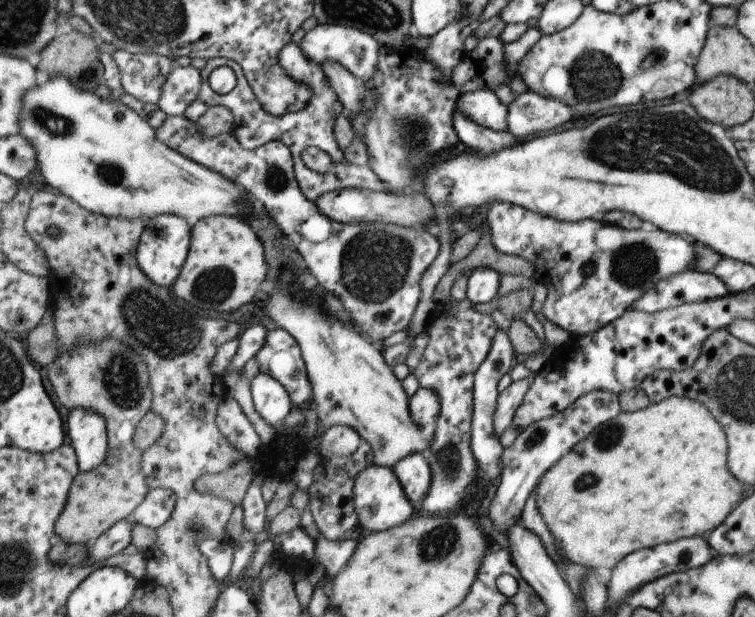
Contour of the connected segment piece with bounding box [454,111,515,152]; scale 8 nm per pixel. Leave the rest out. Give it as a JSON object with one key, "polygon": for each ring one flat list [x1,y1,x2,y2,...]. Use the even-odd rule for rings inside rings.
{"polygon":[[455,111,454,130,459,141,465,146,477,150,477,152,495,152,499,148,509,148,515,146,513,136,506,130,503,132,493,132,483,125,475,124,468,116,463,116,461,112]]}

